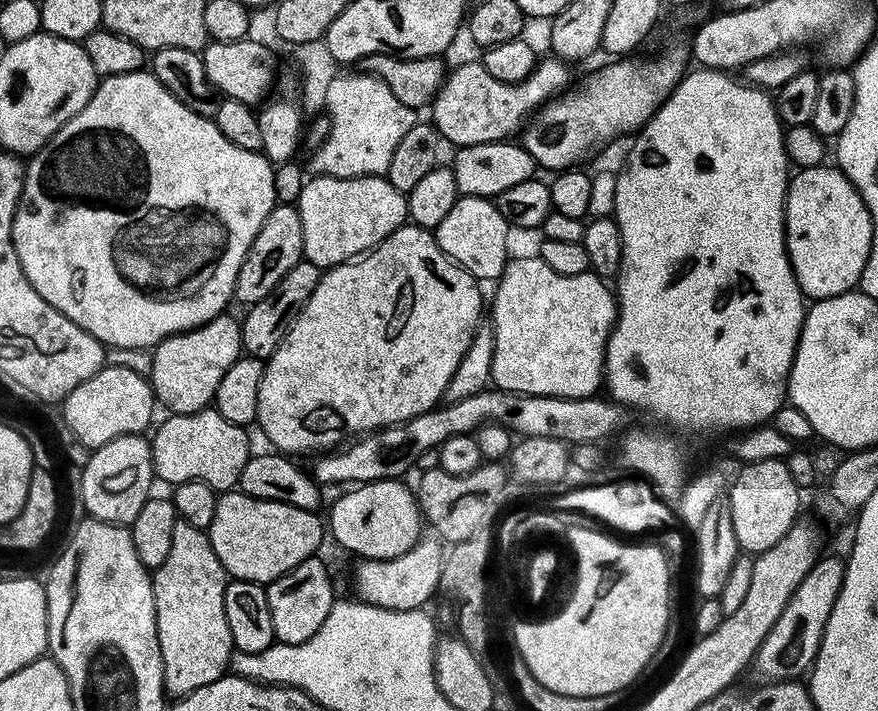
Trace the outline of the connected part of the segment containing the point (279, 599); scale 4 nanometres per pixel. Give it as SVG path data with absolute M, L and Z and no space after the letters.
M319 555L306 558L286 574L274 578L267 584L270 602L270 622L274 626L276 640L282 644L301 644L312 637L326 622L334 603L332 596L332 576Z

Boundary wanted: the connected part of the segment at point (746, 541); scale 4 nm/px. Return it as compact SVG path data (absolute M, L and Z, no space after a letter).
M763 460L744 464L741 469L732 489L726 493L730 518L734 518L734 538L738 538L745 553L759 554L782 542L785 534L797 523L802 489L794 484L784 460Z

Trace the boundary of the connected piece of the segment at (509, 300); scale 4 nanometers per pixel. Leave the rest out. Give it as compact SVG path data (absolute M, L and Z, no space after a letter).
M539 255L520 256L509 259L498 283L495 285L496 297L492 300L492 337L494 338L494 362L492 363L491 383L503 392L517 392L523 396L553 396L554 398L570 398L571 400L587 400L597 395L596 387L601 387L604 370L604 347L608 344L608 335L612 333L612 325L616 323L616 298L611 287L608 288L603 279L592 270L582 274L567 276L566 274L554 274L546 262L542 262Z

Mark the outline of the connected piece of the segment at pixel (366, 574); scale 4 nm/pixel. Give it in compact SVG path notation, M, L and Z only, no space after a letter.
M421 538L406 554L395 556L389 560L357 559L356 573L352 580L356 583L356 592L365 604L373 604L375 608L386 610L423 609L424 603L440 588L440 575L444 569L445 549L436 538Z

